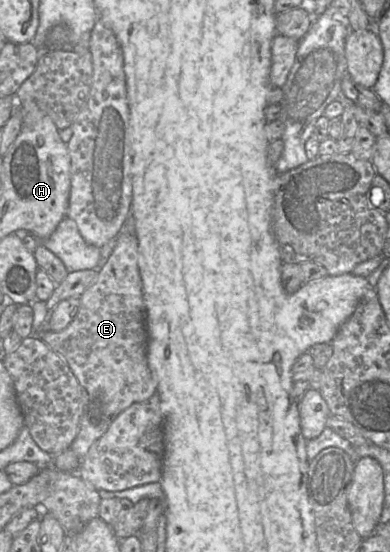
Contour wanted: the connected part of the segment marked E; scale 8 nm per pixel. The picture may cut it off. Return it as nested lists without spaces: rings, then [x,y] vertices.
[[[121,232],[116,237],[115,247],[106,262],[99,268],[98,277],[95,283],[81,294],[77,315],[64,330],[42,331],[39,335],[37,335],[37,333],[34,333],[33,336],[39,337],[53,351],[58,353],[67,362],[71,371],[81,385],[81,388],[83,390],[83,407],[79,419],[79,430],[69,448],[75,452],[77,457],[83,459],[90,450],[91,446],[106,433],[111,423],[121,412],[130,407],[132,404],[144,402],[150,399],[153,395],[157,394],[157,383],[149,369],[146,356],[148,335],[145,326],[145,307],[143,301],[142,281],[138,266],[138,241],[136,236],[131,234],[131,232]]]

